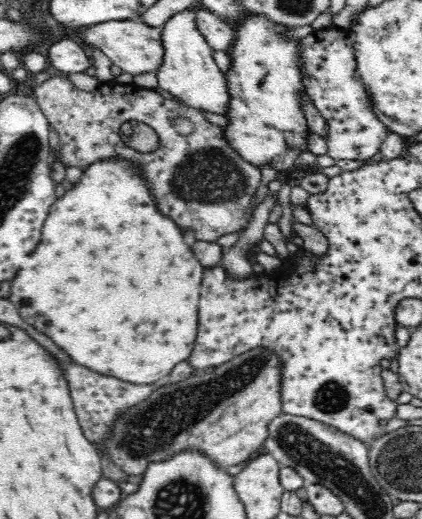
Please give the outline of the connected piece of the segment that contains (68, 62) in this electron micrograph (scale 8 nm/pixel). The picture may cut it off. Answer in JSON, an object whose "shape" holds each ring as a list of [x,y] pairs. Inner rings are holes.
{"shape":[[[74,38],[52,41],[52,46],[48,48],[51,66],[63,74],[86,73],[89,67],[94,66],[94,60],[86,56],[82,48]]]}

